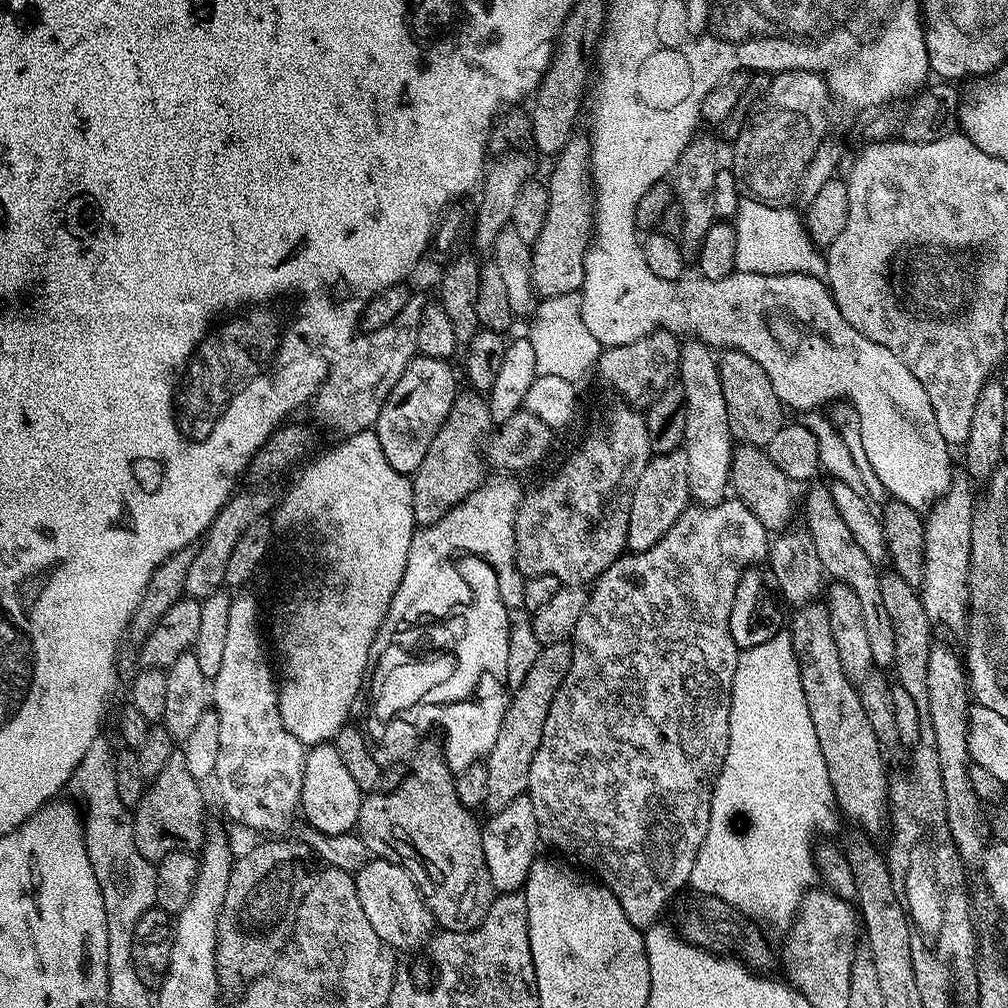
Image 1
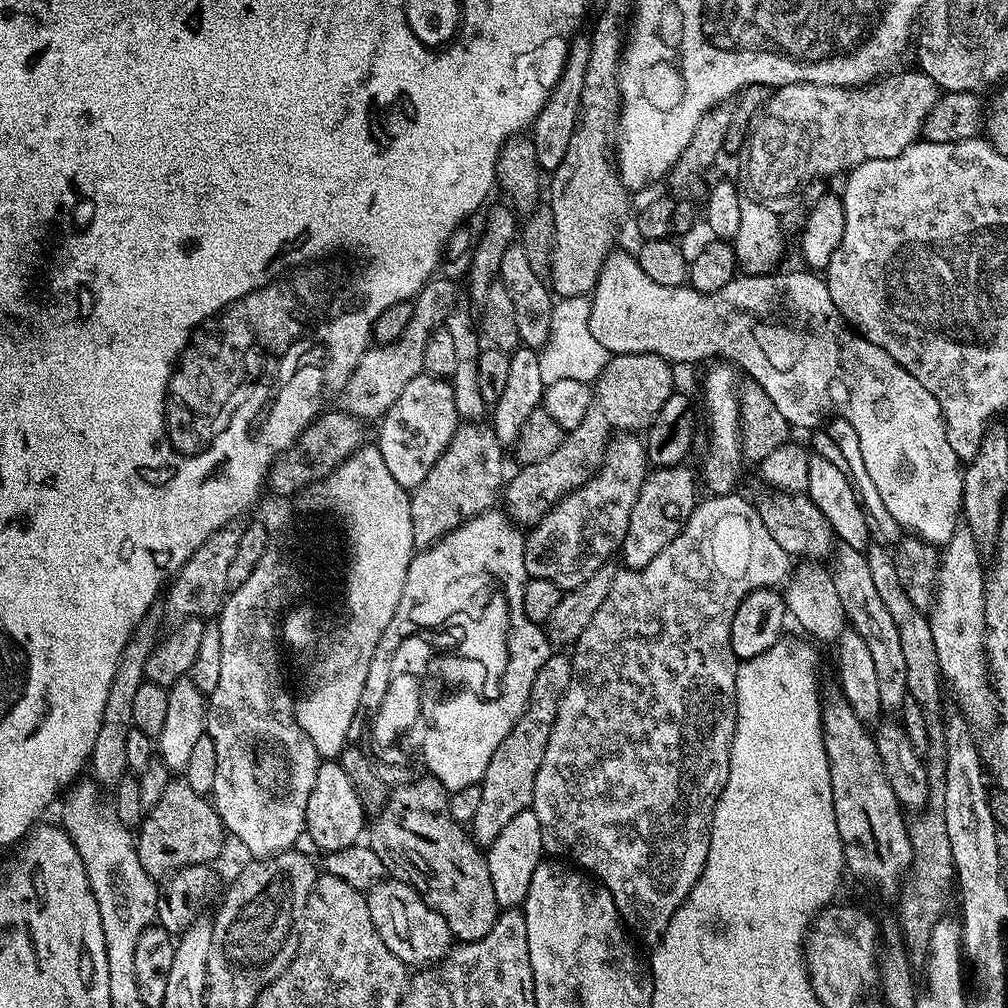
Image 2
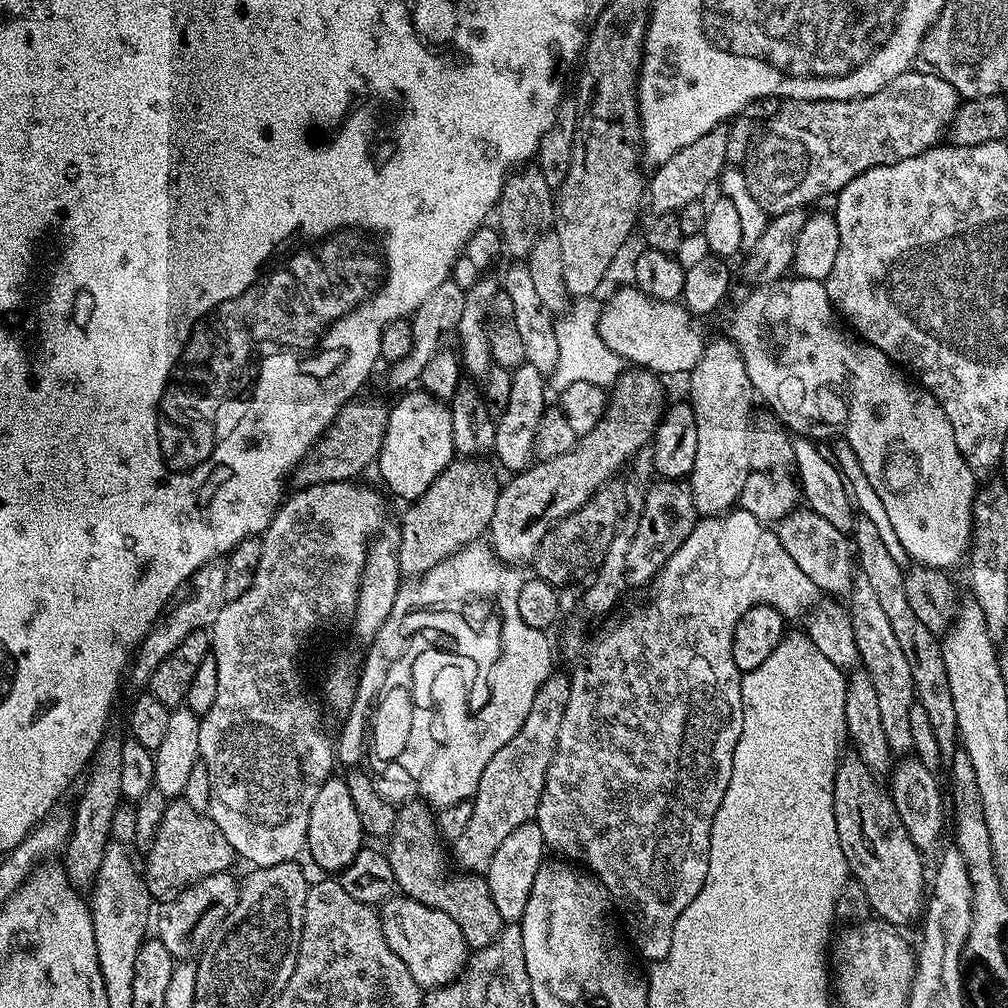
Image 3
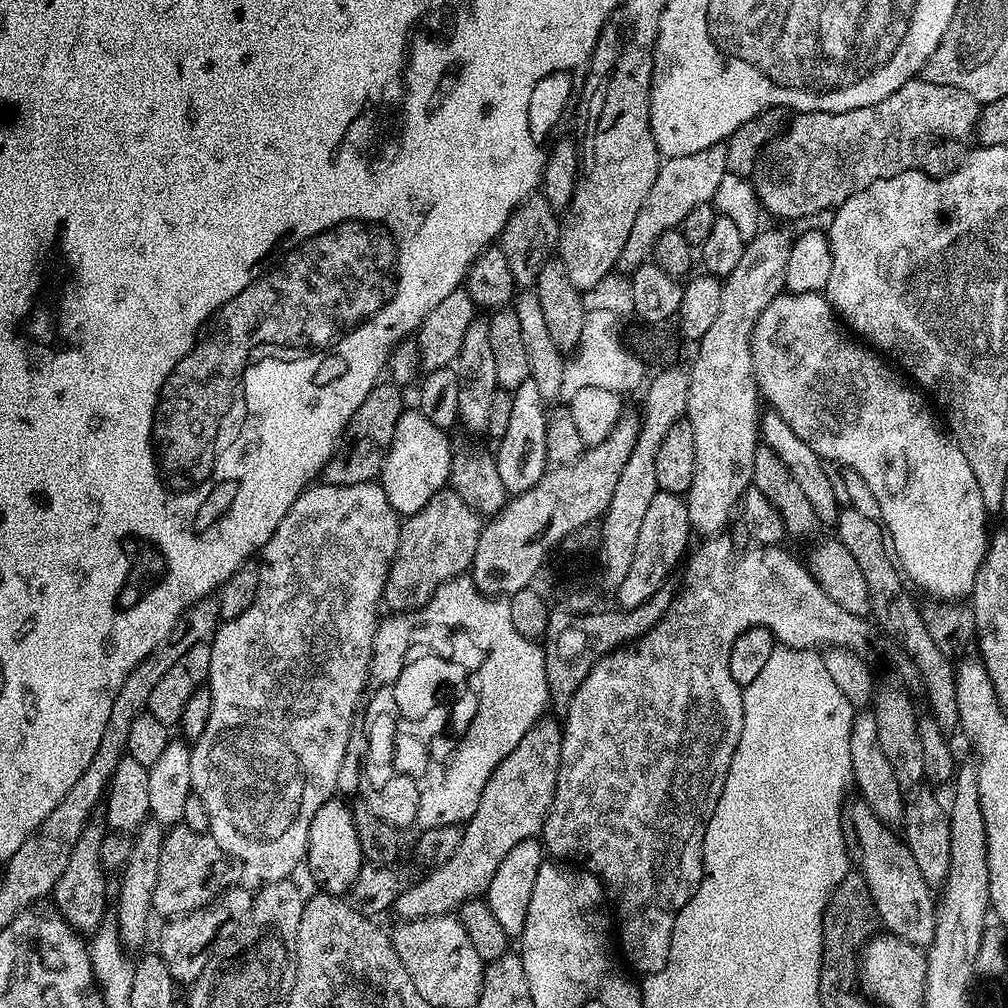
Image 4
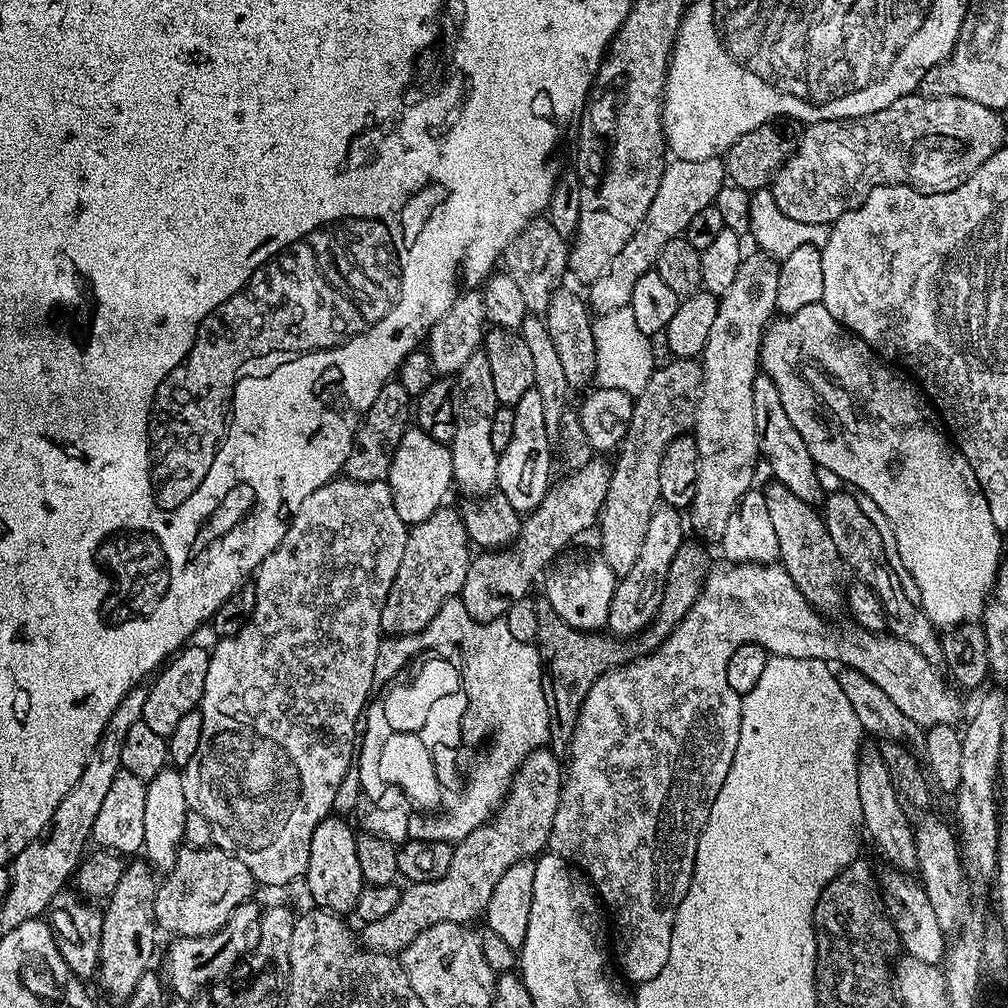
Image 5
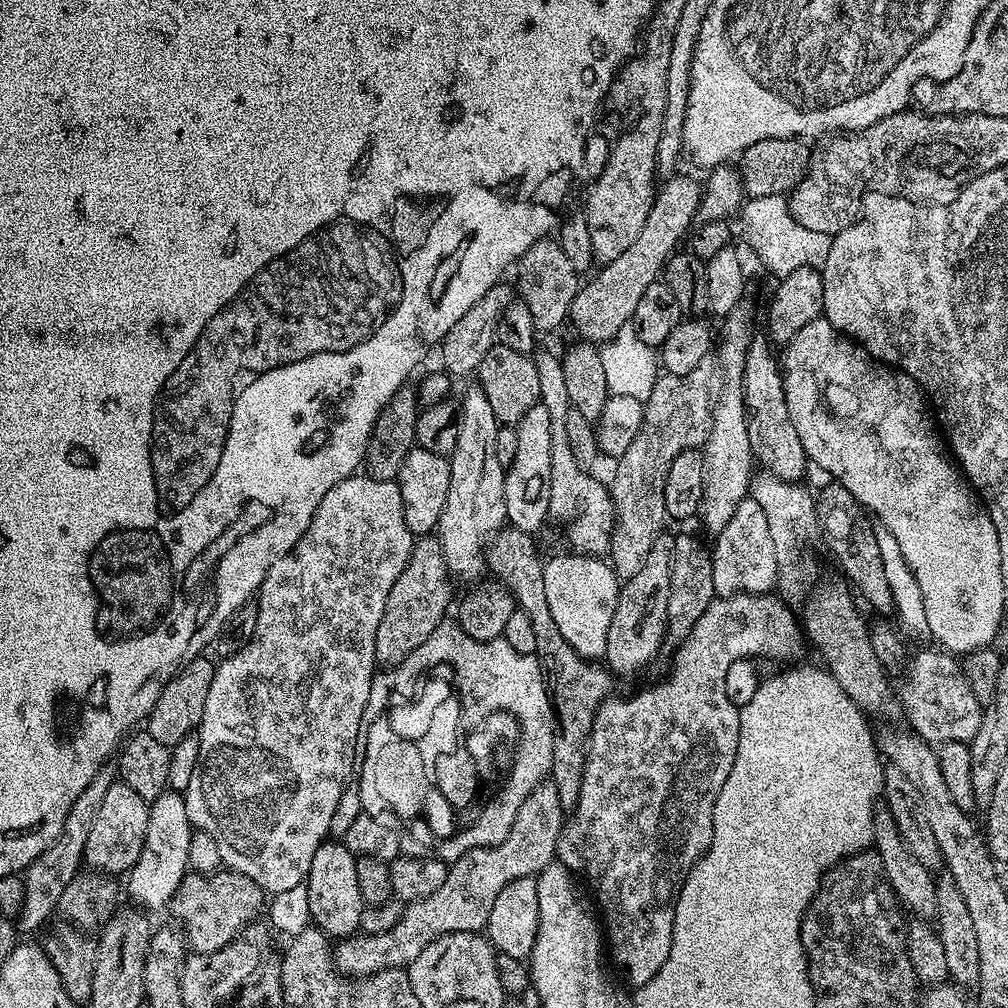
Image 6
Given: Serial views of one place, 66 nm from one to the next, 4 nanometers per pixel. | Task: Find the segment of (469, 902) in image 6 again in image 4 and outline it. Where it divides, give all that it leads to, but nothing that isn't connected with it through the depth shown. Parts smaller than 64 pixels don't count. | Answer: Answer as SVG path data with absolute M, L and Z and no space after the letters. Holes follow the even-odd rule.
M548 719L537 720L533 728L524 735L522 742L518 742L514 746L514 750L502 760L492 775L488 777L477 803L477 809L463 825L462 842L458 842L458 850L454 850L454 854L447 862L431 869L425 880L420 880L417 884L410 885L409 888L407 885L401 891L400 897L396 899L394 909L395 915L400 915L401 921L417 920L427 916L447 916L455 913L460 905L467 900L483 897L487 893L498 866L502 866L502 858L506 858L506 854L510 854L510 850L514 850L514 846L518 846L518 842L537 839L543 833L544 820L548 816L558 782L562 738L564 737L561 721Z

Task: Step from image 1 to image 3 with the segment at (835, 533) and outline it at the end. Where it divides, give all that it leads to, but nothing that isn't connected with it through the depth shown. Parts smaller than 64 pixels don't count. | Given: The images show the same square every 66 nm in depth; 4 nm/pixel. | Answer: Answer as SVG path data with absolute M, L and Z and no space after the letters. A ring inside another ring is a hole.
M864 576L855 577L846 607L852 617L852 633L858 646L859 663L868 672L869 680L878 694L879 717L882 718L886 742L893 753L911 753L914 739L910 734L910 708L916 703L916 691L914 674L910 674L910 662L906 662L906 654L902 654L902 646L898 646L898 638L890 626L890 618L886 618L886 610L882 610L878 597L874 590L870 590L870 582L866 582Z

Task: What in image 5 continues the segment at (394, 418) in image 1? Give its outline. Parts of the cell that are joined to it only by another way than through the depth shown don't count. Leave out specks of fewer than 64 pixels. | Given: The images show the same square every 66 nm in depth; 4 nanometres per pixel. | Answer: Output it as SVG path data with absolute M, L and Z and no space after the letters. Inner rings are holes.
M409 426L406 434L402 434L402 442L398 442L398 450L394 450L394 462L388 471L386 481L392 491L394 498L394 510L398 510L398 518L409 526L426 522L430 514L434 514L445 503L448 491L453 491L454 481L452 479L452 450L449 445L430 438L430 434L423 432L419 426Z

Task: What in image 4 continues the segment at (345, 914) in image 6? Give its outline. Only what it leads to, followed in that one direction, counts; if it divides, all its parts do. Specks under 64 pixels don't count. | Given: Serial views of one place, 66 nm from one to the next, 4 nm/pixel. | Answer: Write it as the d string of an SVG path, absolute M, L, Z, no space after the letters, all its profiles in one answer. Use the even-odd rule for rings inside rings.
M343 799L327 800L314 814L314 822L310 822L310 838L308 839L308 855L306 868L312 871L314 879L320 883L319 887L329 896L343 897L351 889L358 878L360 865L365 863L362 846L358 846L358 830L352 817L352 809Z

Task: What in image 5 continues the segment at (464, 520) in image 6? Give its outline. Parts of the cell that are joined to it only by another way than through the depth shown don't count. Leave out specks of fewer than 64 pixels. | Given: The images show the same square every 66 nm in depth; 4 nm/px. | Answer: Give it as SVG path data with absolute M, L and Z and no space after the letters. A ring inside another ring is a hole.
M483 350L475 352L454 376L454 391L458 397L456 429L451 442L452 479L470 498L488 495L496 488L499 455L490 439L490 426L496 417L497 403L494 394L494 378L490 375L490 362Z

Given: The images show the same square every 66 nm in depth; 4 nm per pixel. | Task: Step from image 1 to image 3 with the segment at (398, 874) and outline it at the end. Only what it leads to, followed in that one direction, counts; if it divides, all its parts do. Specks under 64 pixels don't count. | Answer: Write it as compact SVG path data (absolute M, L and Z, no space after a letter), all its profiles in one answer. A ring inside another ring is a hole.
M393 894L379 905L378 911L390 950L394 950L394 954L406 962L406 970L410 970L414 982L421 989L443 988L463 973L470 949L466 938L462 938L462 930L458 930L458 922L454 922L450 914L442 914L442 910L411 900L403 894Z

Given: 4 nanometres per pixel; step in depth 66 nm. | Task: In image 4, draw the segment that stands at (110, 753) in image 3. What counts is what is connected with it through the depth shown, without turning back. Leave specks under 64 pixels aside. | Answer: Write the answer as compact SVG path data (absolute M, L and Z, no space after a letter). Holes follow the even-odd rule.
M93 818L82 830L78 843L70 854L70 862L66 862L66 870L62 878L58 878L56 889L52 891L51 903L56 903L56 908L64 923L69 924L72 931L84 938L91 938L105 922L104 907L108 904L108 888L104 885L105 871L100 864L103 838L106 835L106 824L103 819Z

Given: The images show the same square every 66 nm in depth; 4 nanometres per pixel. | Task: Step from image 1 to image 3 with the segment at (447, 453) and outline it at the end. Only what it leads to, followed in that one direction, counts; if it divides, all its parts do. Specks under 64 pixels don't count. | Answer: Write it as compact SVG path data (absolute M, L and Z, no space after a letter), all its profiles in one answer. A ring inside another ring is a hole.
M476 458L453 459L448 468L430 482L426 494L405 507L408 509L404 512L404 522L398 526L401 577L425 576L458 549L481 539L489 531L502 484L496 481L494 473L484 472L480 462Z

